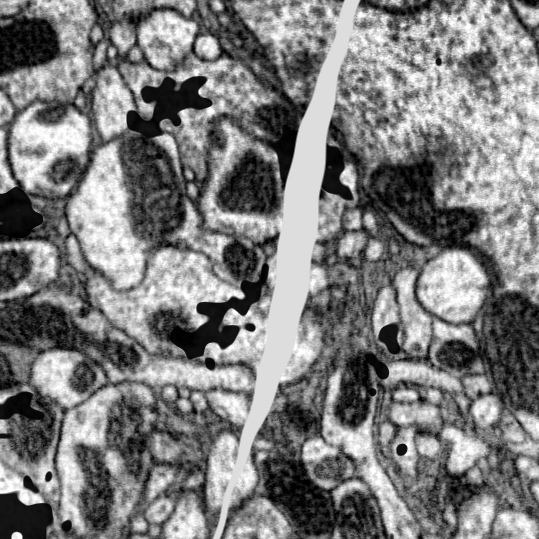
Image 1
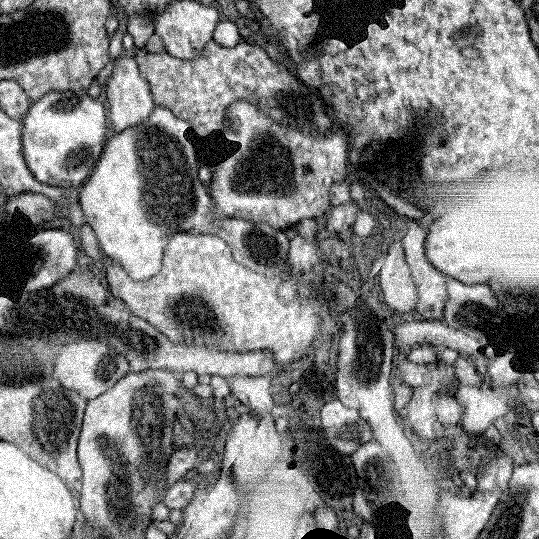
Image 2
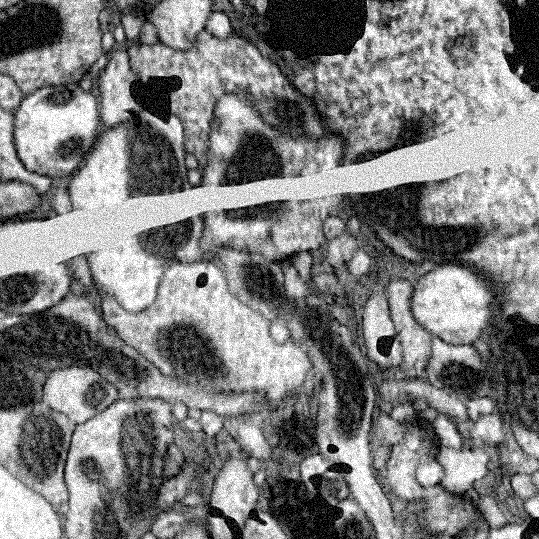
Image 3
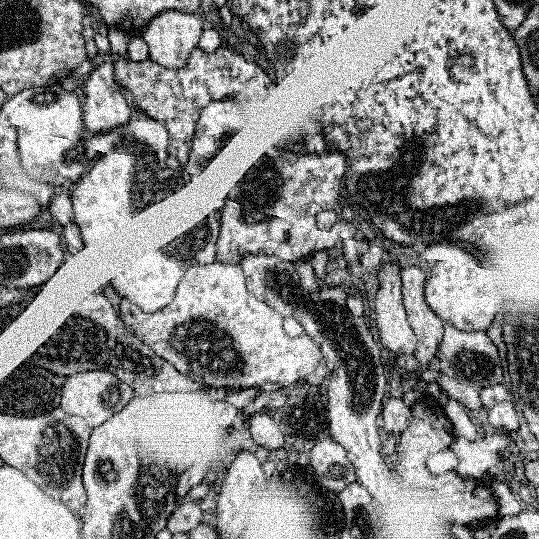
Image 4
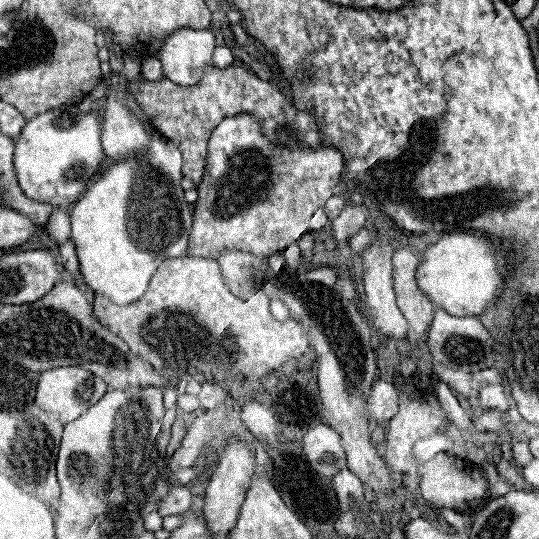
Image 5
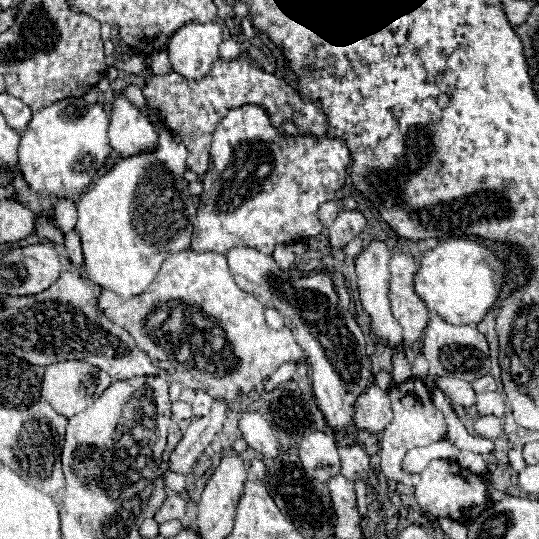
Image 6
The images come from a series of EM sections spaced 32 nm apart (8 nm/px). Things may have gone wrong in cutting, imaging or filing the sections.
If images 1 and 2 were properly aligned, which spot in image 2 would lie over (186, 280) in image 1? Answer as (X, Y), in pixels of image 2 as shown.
(203, 266)

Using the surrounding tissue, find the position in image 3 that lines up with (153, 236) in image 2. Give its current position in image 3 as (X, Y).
(147, 265)

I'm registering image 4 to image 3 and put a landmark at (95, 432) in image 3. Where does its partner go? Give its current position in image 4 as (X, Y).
(112, 433)

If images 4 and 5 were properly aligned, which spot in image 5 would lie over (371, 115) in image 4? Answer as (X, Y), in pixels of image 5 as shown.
(365, 111)

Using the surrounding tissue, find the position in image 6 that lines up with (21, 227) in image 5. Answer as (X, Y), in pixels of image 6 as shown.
(26, 220)

